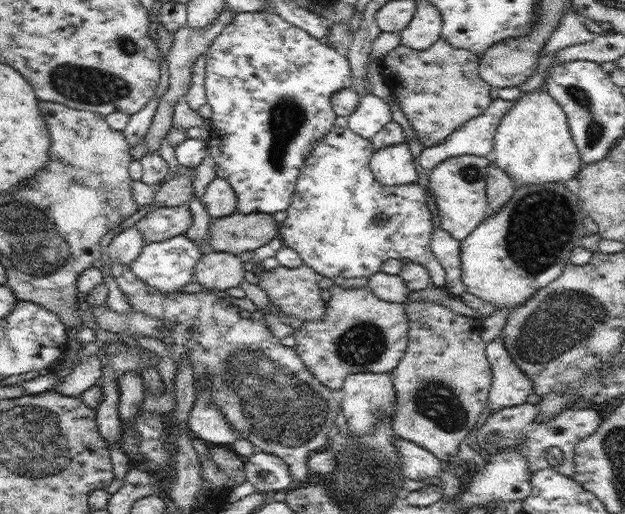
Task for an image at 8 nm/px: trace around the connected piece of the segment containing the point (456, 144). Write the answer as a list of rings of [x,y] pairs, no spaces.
[[[495,97],[482,115],[473,117],[454,129],[444,142],[425,147],[419,159],[422,167],[429,172],[445,159],[459,155],[487,157],[493,152],[494,135],[501,119],[512,105],[515,103]]]

